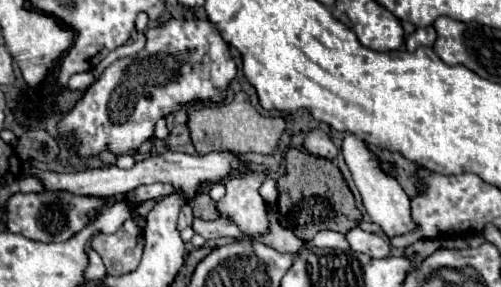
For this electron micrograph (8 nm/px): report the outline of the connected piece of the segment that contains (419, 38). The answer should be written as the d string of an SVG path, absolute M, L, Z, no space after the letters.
M433 26L419 28L419 30L415 30L411 36L407 36L405 48L407 48L407 50L415 50L417 46L433 46L435 38L437 38L437 34L435 34Z

